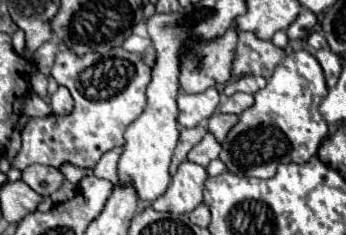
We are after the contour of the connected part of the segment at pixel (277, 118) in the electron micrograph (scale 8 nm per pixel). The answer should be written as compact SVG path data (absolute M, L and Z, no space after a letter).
M297 50L285 56L285 60L275 68L273 76L269 78L267 86L255 94L255 104L239 116L239 122L227 134L225 142L221 144L223 150L219 158L225 162L227 170L241 176L255 176L255 178L273 178L279 164L295 162L305 164L311 156L317 154L319 144L327 136L327 122L319 114L319 104L327 94L325 76L321 64L309 50Z

